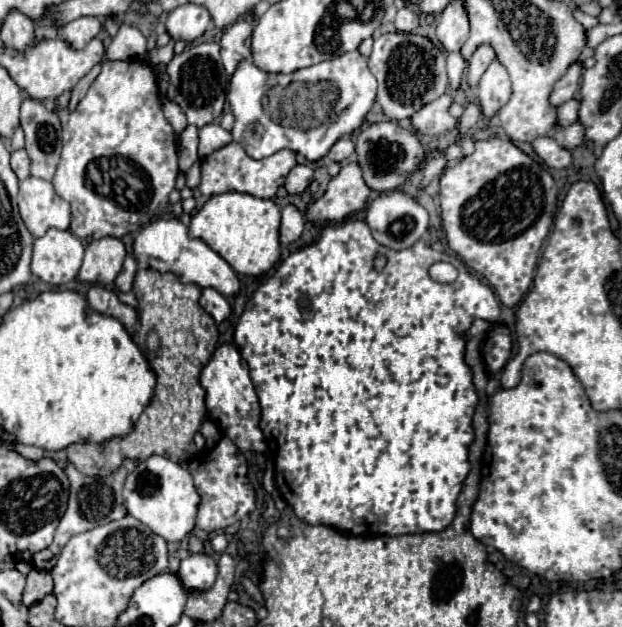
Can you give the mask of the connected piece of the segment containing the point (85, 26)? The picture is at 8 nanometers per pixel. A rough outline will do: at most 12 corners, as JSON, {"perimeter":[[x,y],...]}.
{"perimeter":[[96,17],[70,21],[60,37],[82,49],[102,29]]}

